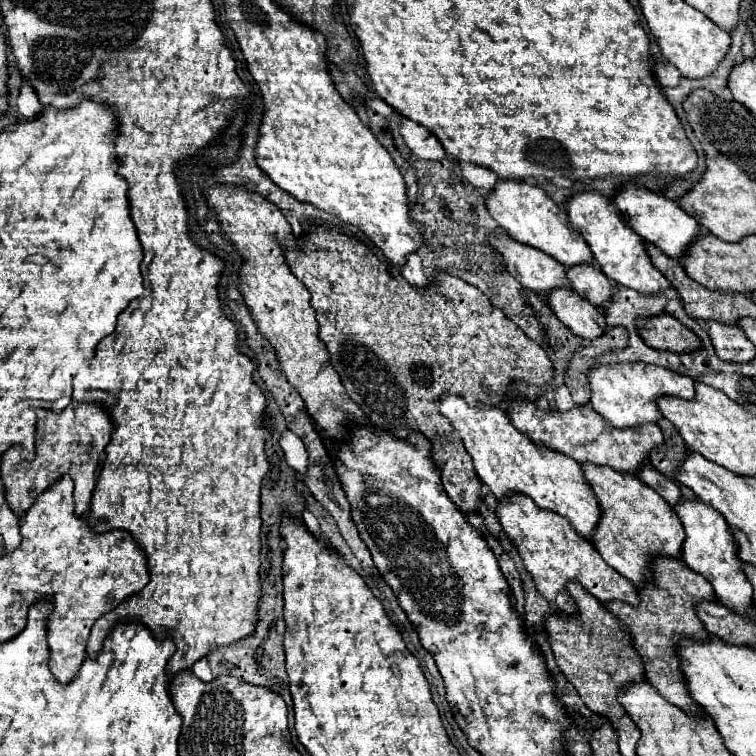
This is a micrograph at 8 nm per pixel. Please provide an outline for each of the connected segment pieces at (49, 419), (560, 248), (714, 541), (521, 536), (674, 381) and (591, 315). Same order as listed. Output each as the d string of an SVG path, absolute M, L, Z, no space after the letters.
M71 402L61 414L51 410L37 410L37 456L35 460L23 460L19 448L9 448L1 458L1 480L7 494L7 504L23 518L31 508L35 498L55 484L63 474L69 474L75 482L75 514L87 514L91 494L95 488L95 470L99 466L99 456L105 450L113 432L111 416L101 404L81 404Z
M497 180L495 188L485 194L485 206L493 220L517 242L527 244L531 248L537 248L549 256L553 256L563 266L575 266L583 262L593 262L593 254L583 240L581 234L577 234L569 220L567 212L555 204L543 188L529 186L523 180Z
M681 498L673 506L673 512L679 516L685 528L685 540L683 540L683 552L681 552L683 562L693 572L699 572L703 578L711 582L719 602L723 602L737 614L749 616L753 610L753 588L741 570L741 560L737 558L737 546L725 518L713 506L705 504L699 498L695 502L689 498Z
M507 494L497 504L497 518L503 526L503 532L523 558L523 564L527 572L533 576L537 590L547 600L555 602L561 612L565 614L577 612L573 598L567 594L565 588L567 580L579 582L599 602L623 600L633 606L639 604L635 584L625 576L617 574L611 566L607 566L605 560L599 556L599 552L593 548L593 544L583 536L579 536L565 518L559 518L559 514L537 508L535 502L525 494Z
M621 362L621 364L593 364L587 372L591 386L591 404L593 408L607 418L615 428L641 426L645 422L657 422L661 412L657 408L659 396L679 396L691 400L695 396L693 380L685 374L667 370L655 364L643 362Z
M571 288L549 290L547 304L555 312L555 316L583 340L595 340L607 330L603 314Z

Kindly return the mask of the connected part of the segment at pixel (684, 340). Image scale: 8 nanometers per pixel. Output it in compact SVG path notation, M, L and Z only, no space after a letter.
M665 312L657 316L641 318L637 322L637 332L645 340L645 344L655 350L685 354L685 352L695 352L701 346L701 340L697 338L697 334L693 334L677 318Z

